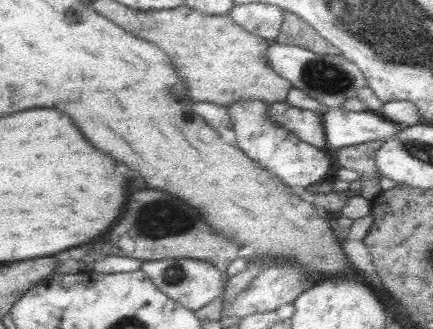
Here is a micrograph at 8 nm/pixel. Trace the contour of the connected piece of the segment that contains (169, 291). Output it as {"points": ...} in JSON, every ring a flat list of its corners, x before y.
{"points":[[178,258,141,261,139,269,156,289,159,289,166,297,176,301,180,306,191,311,206,306,208,302,220,296,227,281,215,265,202,260]]}

